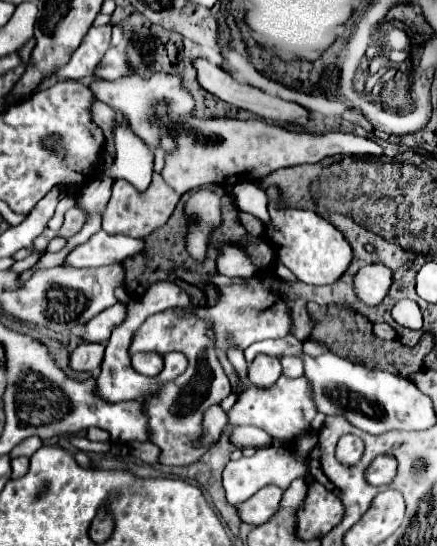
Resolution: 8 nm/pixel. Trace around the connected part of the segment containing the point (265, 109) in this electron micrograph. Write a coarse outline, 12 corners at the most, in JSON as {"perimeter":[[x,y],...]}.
{"perimeter":[[203,58],[197,82],[219,100],[265,120],[297,124],[311,112],[297,102],[237,82]]}

